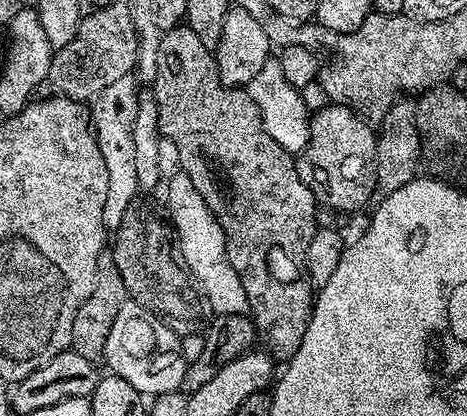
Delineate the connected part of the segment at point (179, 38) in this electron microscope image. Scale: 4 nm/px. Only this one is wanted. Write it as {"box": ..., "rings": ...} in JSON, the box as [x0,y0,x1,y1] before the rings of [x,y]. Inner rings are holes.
{"box":[154,24,318,359],"rings":[[[185,24],[161,33],[154,88],[161,135],[176,145],[176,155],[180,157],[181,167],[188,168],[191,162],[196,165],[190,170],[194,184],[201,191],[212,190],[212,194],[207,195],[208,206],[222,224],[230,264],[234,264],[238,280],[242,280],[242,288],[246,288],[246,296],[250,300],[250,317],[256,326],[257,339],[263,343],[273,359],[292,358],[294,352],[298,352],[298,344],[302,344],[302,336],[306,336],[308,320],[312,314],[314,283],[306,269],[306,263],[310,240],[318,229],[318,203],[312,195],[312,189],[304,182],[301,167],[288,170],[288,166],[298,164],[297,159],[293,158],[288,162],[292,155],[286,152],[286,148],[282,148],[280,154],[268,154],[268,142],[274,139],[271,136],[264,138],[265,127],[260,130],[260,134],[252,134],[252,122],[256,122],[256,126],[263,124],[262,116],[247,89],[229,88],[222,84],[220,74],[216,71],[213,51],[202,44]]]}

